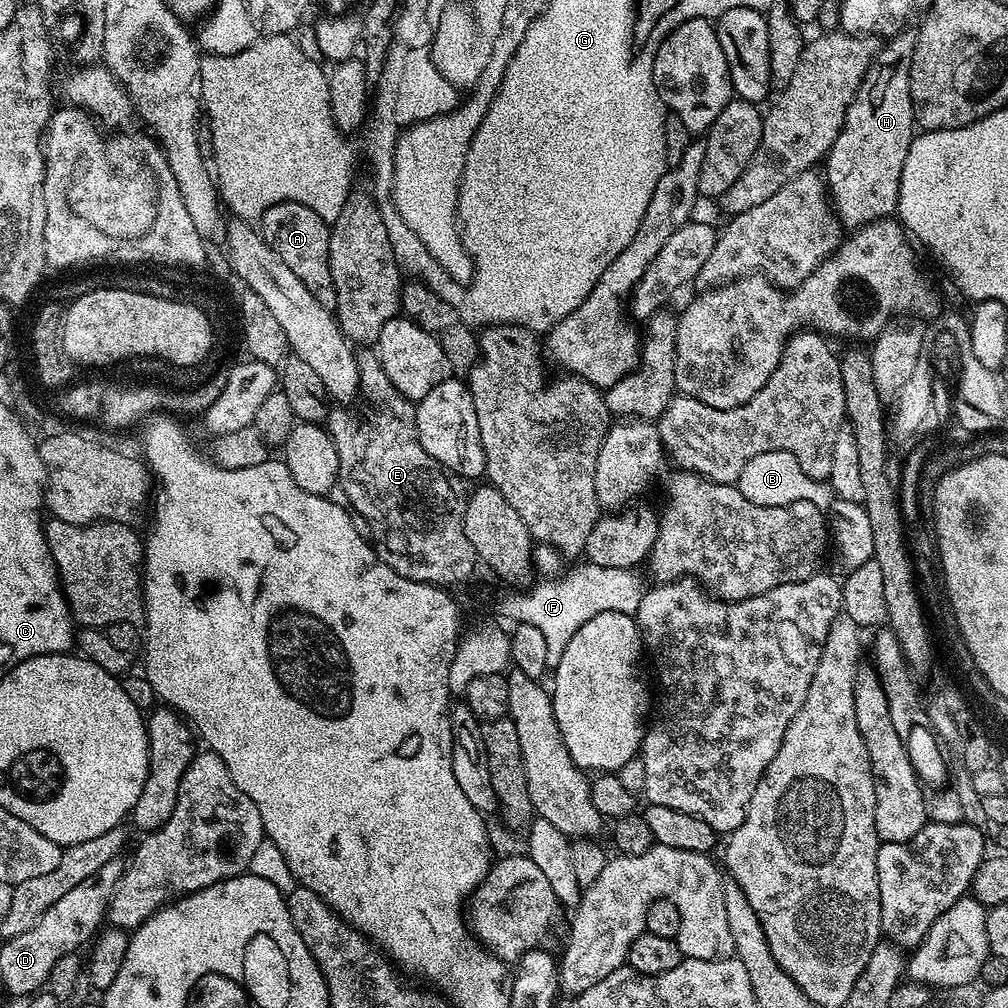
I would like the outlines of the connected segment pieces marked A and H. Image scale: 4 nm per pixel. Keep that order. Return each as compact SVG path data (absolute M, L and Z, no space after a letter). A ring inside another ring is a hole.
M283 200L274 206L270 206L260 216L258 221L258 231L262 239L267 242L294 270L295 276L302 281L302 286L322 302L322 306L329 310L336 307L336 295L334 294L334 278L330 278L330 224L322 219L310 206L302 206L302 202L290 202Z
M899 32L885 44L888 45L885 48L883 45L877 51L864 80L858 86L846 110L842 130L822 164L831 211L848 230L855 230L872 220L891 217L895 213L902 166L906 166L906 154L914 135L910 66L914 58L916 32Z

